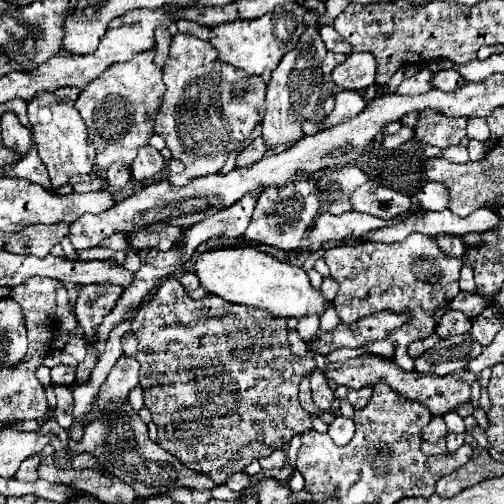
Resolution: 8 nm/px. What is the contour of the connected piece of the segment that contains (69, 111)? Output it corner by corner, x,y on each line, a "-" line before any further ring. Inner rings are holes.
58,87
52,93
36,95
28,105
32,137
40,153
40,159
48,169
54,191
66,185
70,177
80,173
90,173
94,167
94,149
88,143
88,131
84,127
84,119
80,119
80,113
74,109
78,93
80,91
72,87

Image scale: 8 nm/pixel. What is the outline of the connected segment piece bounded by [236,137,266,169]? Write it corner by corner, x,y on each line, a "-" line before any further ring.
254,139
238,157
236,157
236,167
242,169
242,167
248,167
252,163
258,163
262,157
264,157
264,139

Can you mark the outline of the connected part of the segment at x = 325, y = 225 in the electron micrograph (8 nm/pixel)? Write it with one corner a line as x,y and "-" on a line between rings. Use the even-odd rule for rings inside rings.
350,211
344,215
322,213
314,219
314,225
308,229
308,241
310,241
310,245
322,245
326,241
344,239
350,235
358,237
358,235
364,235
372,229
390,225
390,223
396,223
396,221
384,221
374,215
358,213
358,211

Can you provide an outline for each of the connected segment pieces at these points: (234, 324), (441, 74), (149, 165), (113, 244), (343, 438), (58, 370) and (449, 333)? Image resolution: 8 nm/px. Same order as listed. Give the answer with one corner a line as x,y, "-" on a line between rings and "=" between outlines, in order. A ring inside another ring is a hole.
174,277
164,279
160,283
160,287
156,289
156,293
140,307
140,311
134,317
132,329
122,339
124,355
136,357
142,365
140,387
144,389
144,407
152,413
152,421
158,425
158,445
162,449
166,449
168,453
172,453
174,457
178,457
186,467
190,467
194,471
208,473
216,483
226,483
226,479
232,473
244,471
252,461
262,459
262,457
274,453
276,449
286,447
294,435
308,431
312,427
312,421
310,421
310,415
298,403
298,383
300,383
302,375
312,373
316,365
312,363
310,357
294,357
292,355
288,339
286,339
286,321
288,319
272,317
268,311
258,309
258,307
236,305
236,303
228,303
224,299
216,299
216,295
206,297
202,301
194,301
188,297
188,293
184,291
184,287
180,285
178,279
174,279
=
448,69
448,71
436,71
432,75
432,85
438,87
440,91
454,91
456,87
460,87
460,83
464,83
464,79
460,77
458,71
=
140,147
138,157
132,163
132,177
136,181
156,181
164,173
166,159
154,147
=
116,233
116,235
108,237
108,239
104,239
102,247
114,249
114,251
126,251
128,249
128,241
126,241
126,237
122,233
=
334,417
334,421
328,425
328,435
336,445
346,445
354,435
354,421
346,417
=
58,365
52,369
52,383
58,383
58,385
70,385
74,379
74,369
68,367
68,365
=
448,309
440,323
436,325
436,333
446,339
446,337
456,337
456,335
468,335
472,329
472,321
462,313
462,311
454,311

